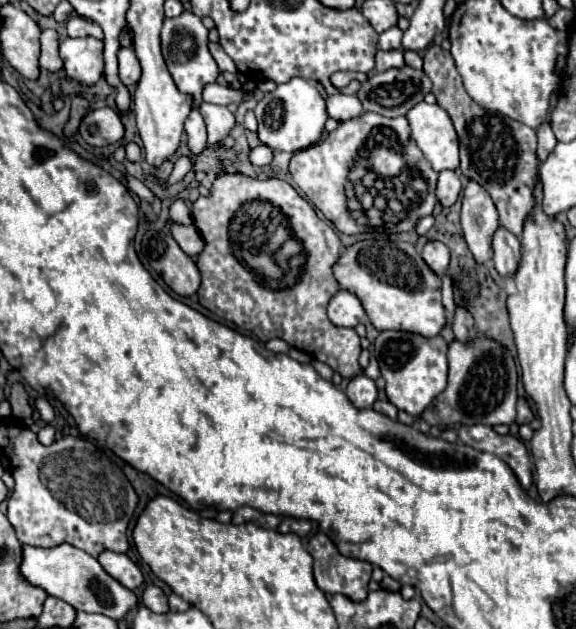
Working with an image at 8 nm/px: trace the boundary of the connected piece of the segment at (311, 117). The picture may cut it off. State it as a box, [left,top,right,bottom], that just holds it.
[255,77,329,153]

